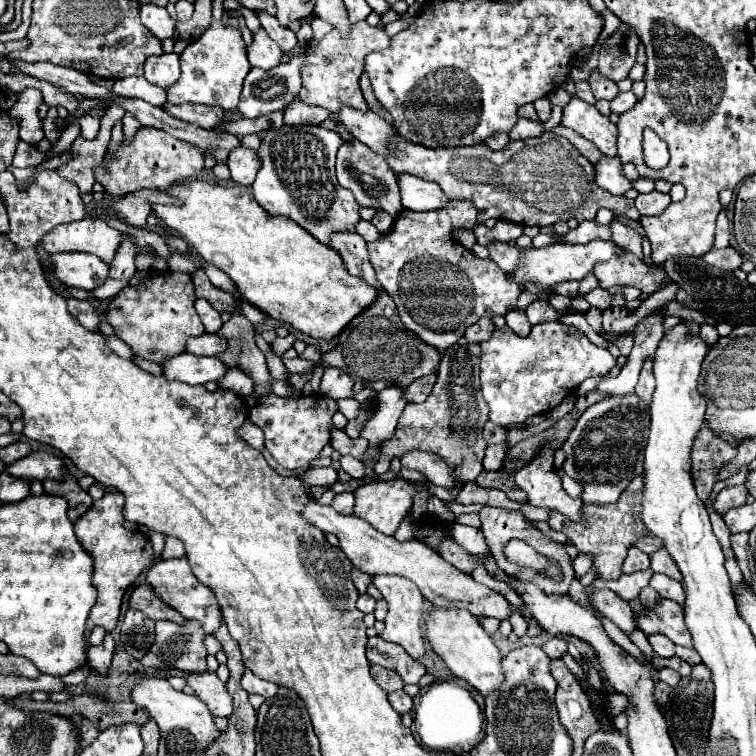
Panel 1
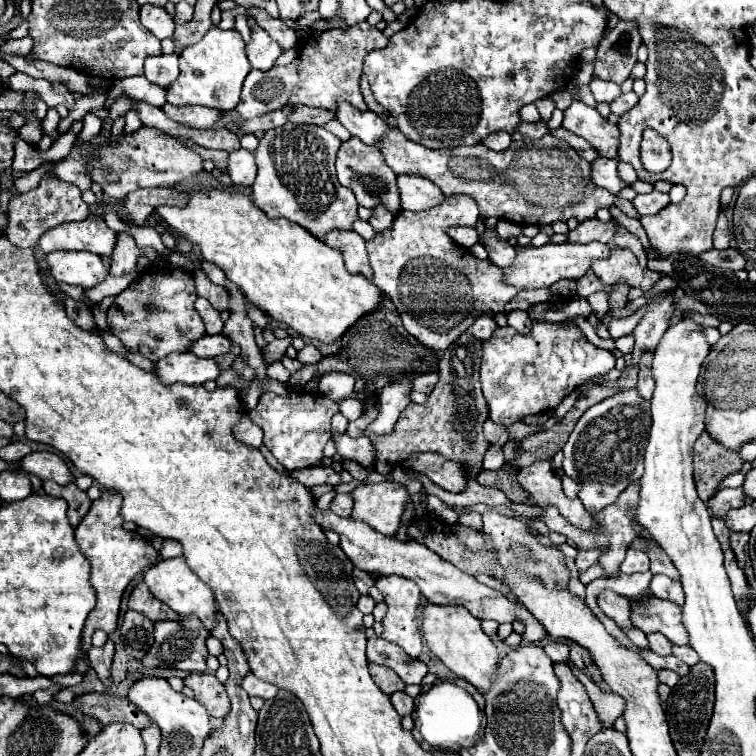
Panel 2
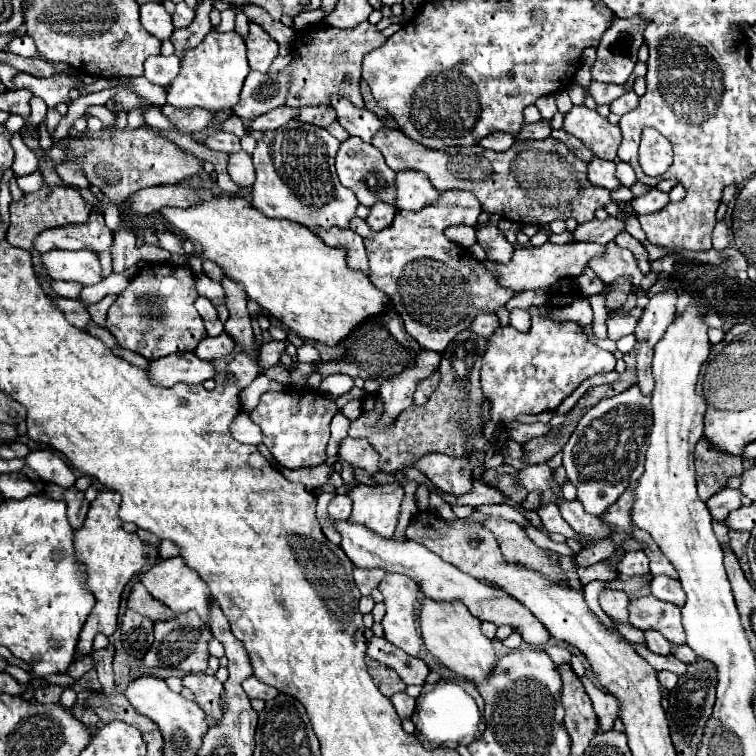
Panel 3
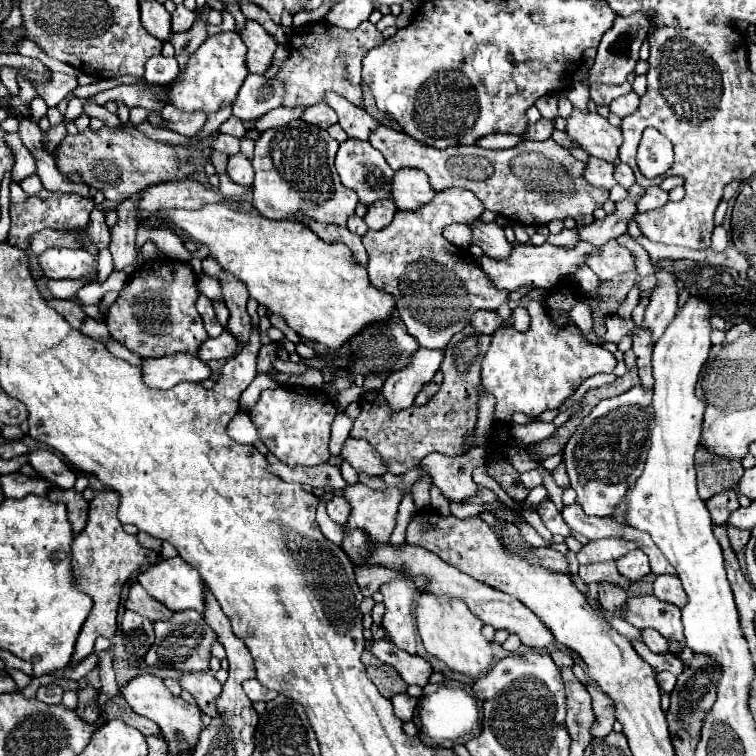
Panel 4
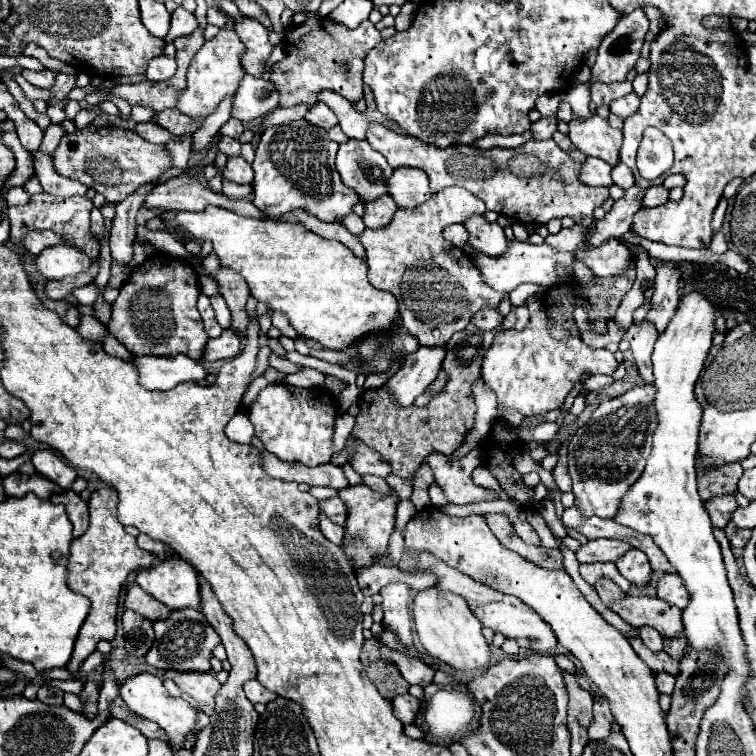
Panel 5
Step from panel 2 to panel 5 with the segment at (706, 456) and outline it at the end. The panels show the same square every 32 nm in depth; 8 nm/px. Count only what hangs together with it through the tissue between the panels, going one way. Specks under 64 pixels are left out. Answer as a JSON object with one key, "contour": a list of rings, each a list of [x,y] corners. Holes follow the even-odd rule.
{"contour":[[[738,462],[726,464],[722,468],[698,470],[698,492],[706,502],[712,496],[724,496],[736,492],[736,482],[742,476],[742,466]]]}

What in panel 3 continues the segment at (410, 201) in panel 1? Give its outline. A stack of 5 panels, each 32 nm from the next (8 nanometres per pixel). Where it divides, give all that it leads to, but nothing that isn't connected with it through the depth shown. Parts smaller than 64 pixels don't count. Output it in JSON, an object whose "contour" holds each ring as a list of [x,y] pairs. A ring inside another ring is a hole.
{"contour":[[[404,170],[396,174],[396,208],[398,210],[420,210],[438,198],[438,190],[422,172]]]}

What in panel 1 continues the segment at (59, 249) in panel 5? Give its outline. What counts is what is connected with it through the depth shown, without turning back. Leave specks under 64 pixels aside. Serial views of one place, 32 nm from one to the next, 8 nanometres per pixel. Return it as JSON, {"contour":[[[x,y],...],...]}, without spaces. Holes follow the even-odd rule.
{"contour":[[[88,252],[50,254],[50,262],[54,276],[66,286],[94,290],[108,278],[108,264]]]}

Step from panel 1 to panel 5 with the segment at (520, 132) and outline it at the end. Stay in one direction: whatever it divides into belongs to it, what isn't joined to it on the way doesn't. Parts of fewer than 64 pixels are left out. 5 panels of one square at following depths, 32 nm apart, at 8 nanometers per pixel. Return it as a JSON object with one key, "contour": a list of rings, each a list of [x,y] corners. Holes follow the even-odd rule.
{"contour":[[[550,116],[550,118],[540,118],[538,122],[534,122],[530,130],[534,134],[534,140],[548,140],[556,132],[556,128],[558,128],[558,118]]]}

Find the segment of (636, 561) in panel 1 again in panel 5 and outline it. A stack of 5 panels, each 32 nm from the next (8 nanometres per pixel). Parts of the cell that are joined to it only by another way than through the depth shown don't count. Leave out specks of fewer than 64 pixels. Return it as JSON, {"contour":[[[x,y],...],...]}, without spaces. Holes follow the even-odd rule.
{"contour":[[[628,550],[620,560],[616,560],[616,568],[632,586],[638,588],[644,588],[652,578],[648,556],[640,550]]]}

